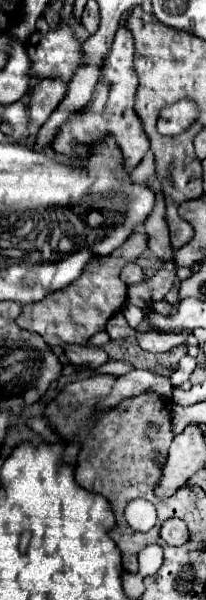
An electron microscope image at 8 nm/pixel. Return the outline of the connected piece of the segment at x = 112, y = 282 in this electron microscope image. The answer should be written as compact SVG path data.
M134 233L110 255L92 257L82 269L82 275L74 283L70 283L66 289L50 293L38 303L24 305L22 313L16 317L16 323L26 331L42 335L50 347L68 345L68 343L86 345L94 333L104 331L108 319L116 311L124 309L128 285L122 283L120 271L126 263L136 261L136 257L146 249L146 243L148 243L148 237L144 233Z

